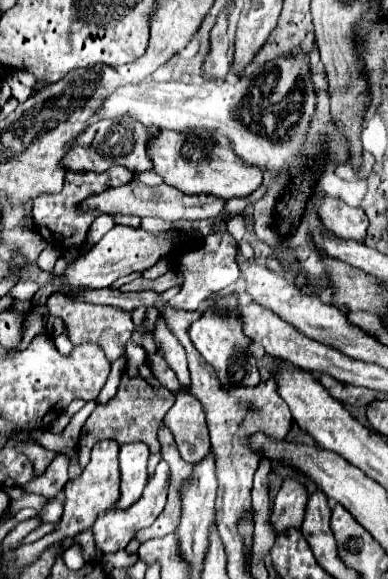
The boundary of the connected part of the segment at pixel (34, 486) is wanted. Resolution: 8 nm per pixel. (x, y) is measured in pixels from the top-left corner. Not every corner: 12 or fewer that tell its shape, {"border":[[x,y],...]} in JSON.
{"border":[[57,454],[43,476],[21,488],[54,497],[69,480],[69,458]]}

